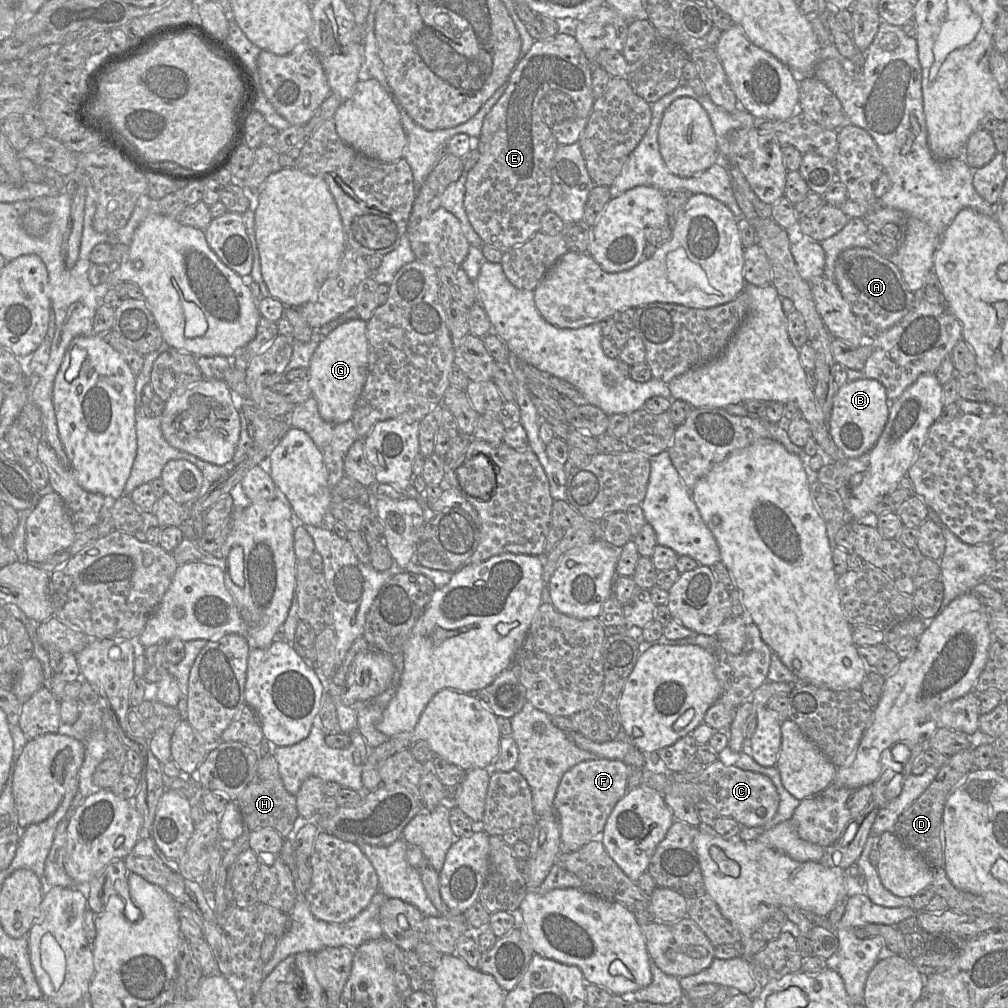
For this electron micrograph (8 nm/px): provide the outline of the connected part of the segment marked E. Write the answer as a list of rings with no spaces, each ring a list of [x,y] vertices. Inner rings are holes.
[[[560,32],[552,38],[534,41],[530,50],[522,55],[504,92],[483,121],[478,140],[480,158],[468,172],[464,206],[468,219],[484,245],[505,253],[529,240],[540,231],[543,215],[548,211],[552,186],[551,163],[558,145],[578,143],[592,112],[595,98],[592,93],[593,65],[585,56],[573,34]],[[550,91],[567,94],[576,107],[576,116],[565,119],[550,128],[541,115],[540,102]]]

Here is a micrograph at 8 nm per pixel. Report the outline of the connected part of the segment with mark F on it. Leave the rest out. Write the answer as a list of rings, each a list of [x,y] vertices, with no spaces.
[[[598,757],[574,765],[562,776],[554,799],[560,827],[560,853],[568,853],[599,838],[617,802],[627,793],[631,766],[620,760]]]

